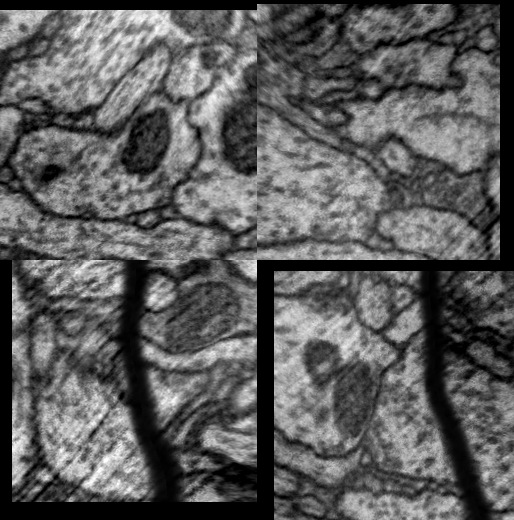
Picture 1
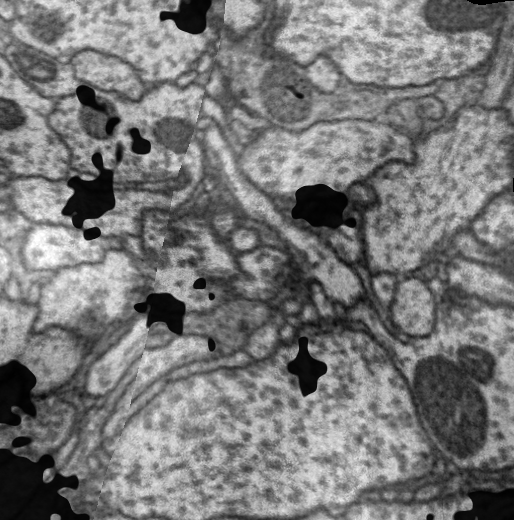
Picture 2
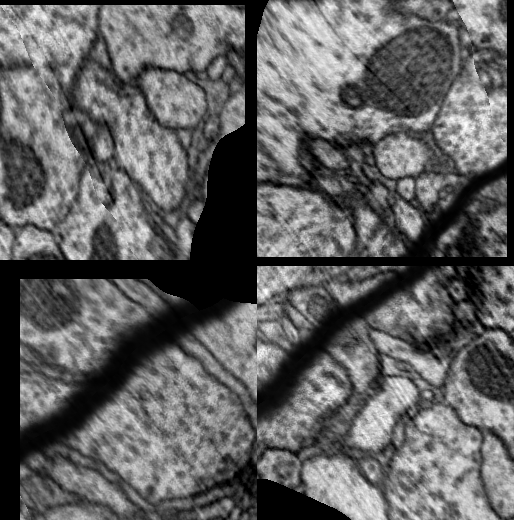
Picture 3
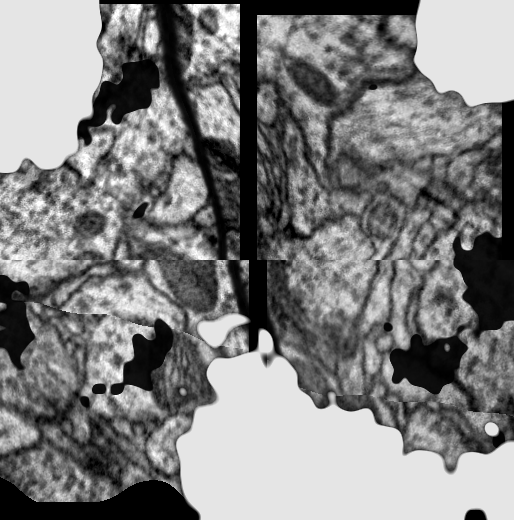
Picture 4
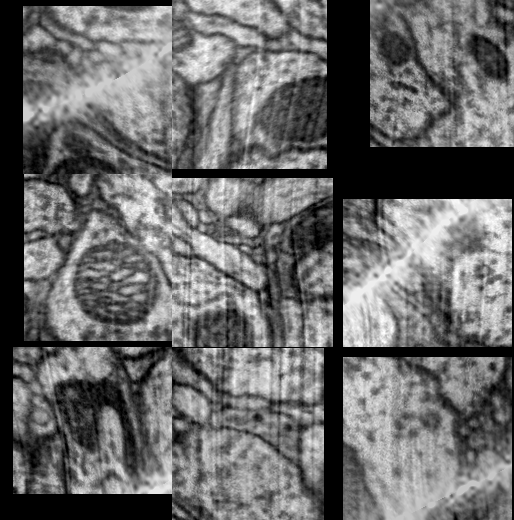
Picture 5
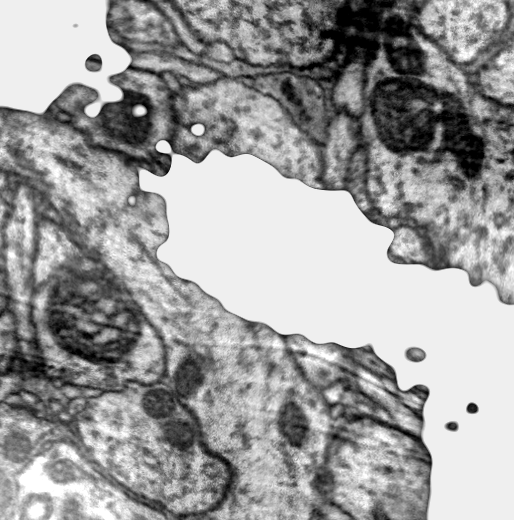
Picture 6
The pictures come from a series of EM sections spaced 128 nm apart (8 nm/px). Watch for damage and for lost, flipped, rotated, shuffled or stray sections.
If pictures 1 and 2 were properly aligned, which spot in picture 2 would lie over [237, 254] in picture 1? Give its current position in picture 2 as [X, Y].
[23, 211]

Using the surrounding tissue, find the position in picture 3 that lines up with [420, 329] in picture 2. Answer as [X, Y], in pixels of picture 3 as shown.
[389, 137]

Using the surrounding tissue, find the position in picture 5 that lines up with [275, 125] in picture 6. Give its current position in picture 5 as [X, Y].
[249, 457]

